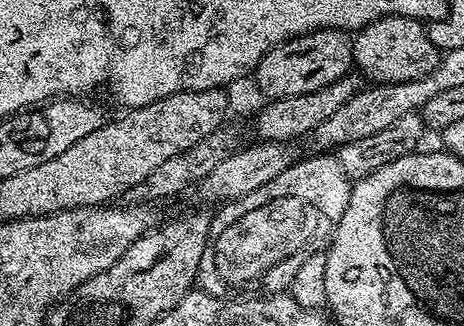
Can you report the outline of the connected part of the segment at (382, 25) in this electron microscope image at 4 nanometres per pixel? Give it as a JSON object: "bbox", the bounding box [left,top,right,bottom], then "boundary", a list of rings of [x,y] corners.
{"bbox":[351,17,441,85],"boundary":[[[382,17],[366,25],[354,34],[351,55],[356,70],[367,81],[380,85],[392,85],[398,81],[421,79],[437,67],[441,50],[429,39],[427,25],[416,17]]]}

